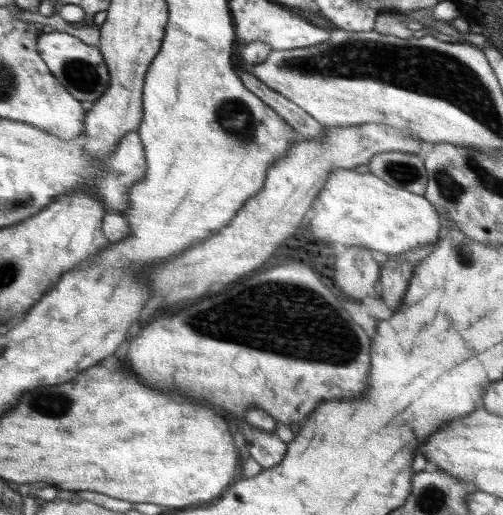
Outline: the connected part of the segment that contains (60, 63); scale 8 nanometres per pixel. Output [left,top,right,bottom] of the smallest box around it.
[39,31,111,103]

